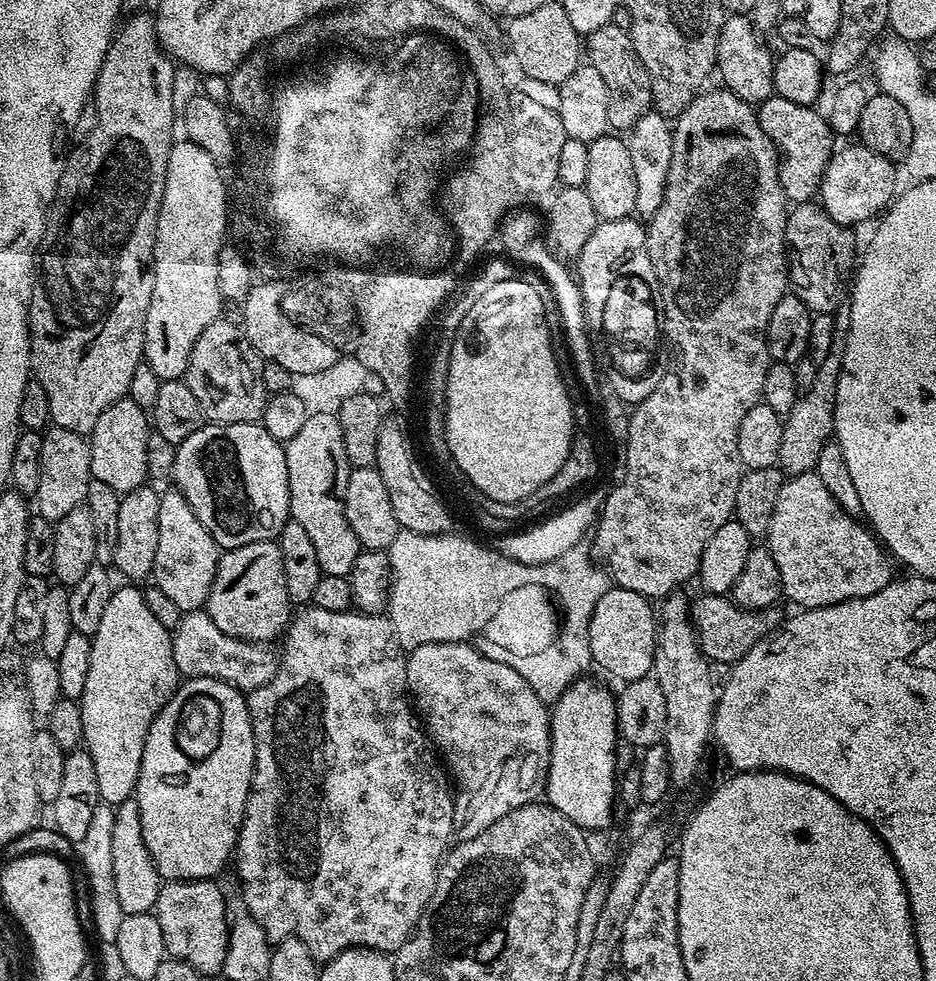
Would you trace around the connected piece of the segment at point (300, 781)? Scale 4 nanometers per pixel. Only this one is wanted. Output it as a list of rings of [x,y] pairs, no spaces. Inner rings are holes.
[[[304,606],[293,615],[283,640],[284,656],[282,652],[274,678],[246,696],[254,730],[256,761],[252,789],[248,792],[234,853],[234,865],[240,875],[240,892],[244,895],[242,903],[269,938],[276,942],[287,936],[298,938],[318,962],[333,960],[348,948],[372,948],[375,952],[394,954],[416,931],[416,923],[424,915],[424,908],[434,894],[440,865],[454,840],[452,827],[456,802],[449,773],[414,715],[406,678],[406,652],[396,641],[396,631],[387,615],[371,616],[369,612],[359,610],[335,612]]]

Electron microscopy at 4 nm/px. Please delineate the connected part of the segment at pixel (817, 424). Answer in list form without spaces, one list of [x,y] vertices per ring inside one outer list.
[[[840,306],[834,313],[836,322],[836,337],[832,340],[830,350],[824,360],[816,365],[816,377],[810,386],[810,390],[801,395],[796,405],[787,416],[783,417],[784,429],[782,430],[782,450],[778,450],[778,464],[788,476],[797,476],[803,472],[811,472],[818,462],[818,454],[822,454],[822,446],[833,439],[836,426],[836,395],[838,394],[838,378],[842,374],[842,362],[844,361],[844,347],[848,341],[847,332],[850,330],[850,311],[847,307]]]

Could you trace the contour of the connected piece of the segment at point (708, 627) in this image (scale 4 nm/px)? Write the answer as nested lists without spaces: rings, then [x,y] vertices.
[[[700,594],[697,600],[693,599],[690,604],[692,626],[696,630],[696,640],[700,643],[700,649],[704,651],[709,661],[725,666],[731,666],[737,660],[743,658],[759,640],[775,632],[782,623],[781,609],[771,608],[741,608],[735,600],[727,595],[714,596]]]

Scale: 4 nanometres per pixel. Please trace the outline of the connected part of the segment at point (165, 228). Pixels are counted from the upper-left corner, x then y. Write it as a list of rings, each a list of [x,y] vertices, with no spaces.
[[[180,138],[173,143],[170,150],[170,158],[166,162],[166,186],[162,194],[162,202],[160,203],[160,213],[158,214],[158,222],[156,223],[156,245],[154,246],[154,260],[152,261],[152,293],[150,294],[150,310],[146,310],[146,326],[144,327],[144,358],[143,363],[150,366],[150,370],[154,370],[154,374],[158,374],[161,382],[166,380],[181,379],[188,371],[188,363],[190,362],[190,354],[194,350],[194,346],[198,342],[198,338],[202,334],[202,330],[206,330],[206,326],[210,326],[215,320],[221,319],[222,303],[217,299],[220,290],[216,282],[216,249],[220,243],[221,228],[224,225],[224,194],[221,191],[221,184],[216,170],[212,166],[212,161],[208,160],[208,156],[200,149],[193,140]]]

